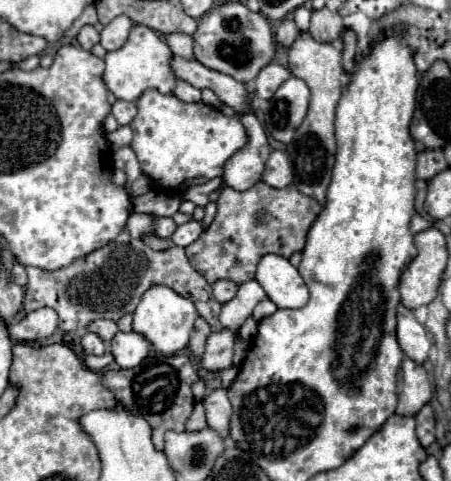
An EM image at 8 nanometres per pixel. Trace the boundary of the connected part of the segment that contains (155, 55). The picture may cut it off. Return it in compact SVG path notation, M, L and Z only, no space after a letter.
M135 25L125 41L125 45L117 51L109 51L105 55L105 71L103 71L103 81L107 89L117 97L125 101L137 101L145 89L157 89L161 93L173 93L175 87L175 75L171 71L169 59L171 51L161 37L161 33L145 27L145 25Z

